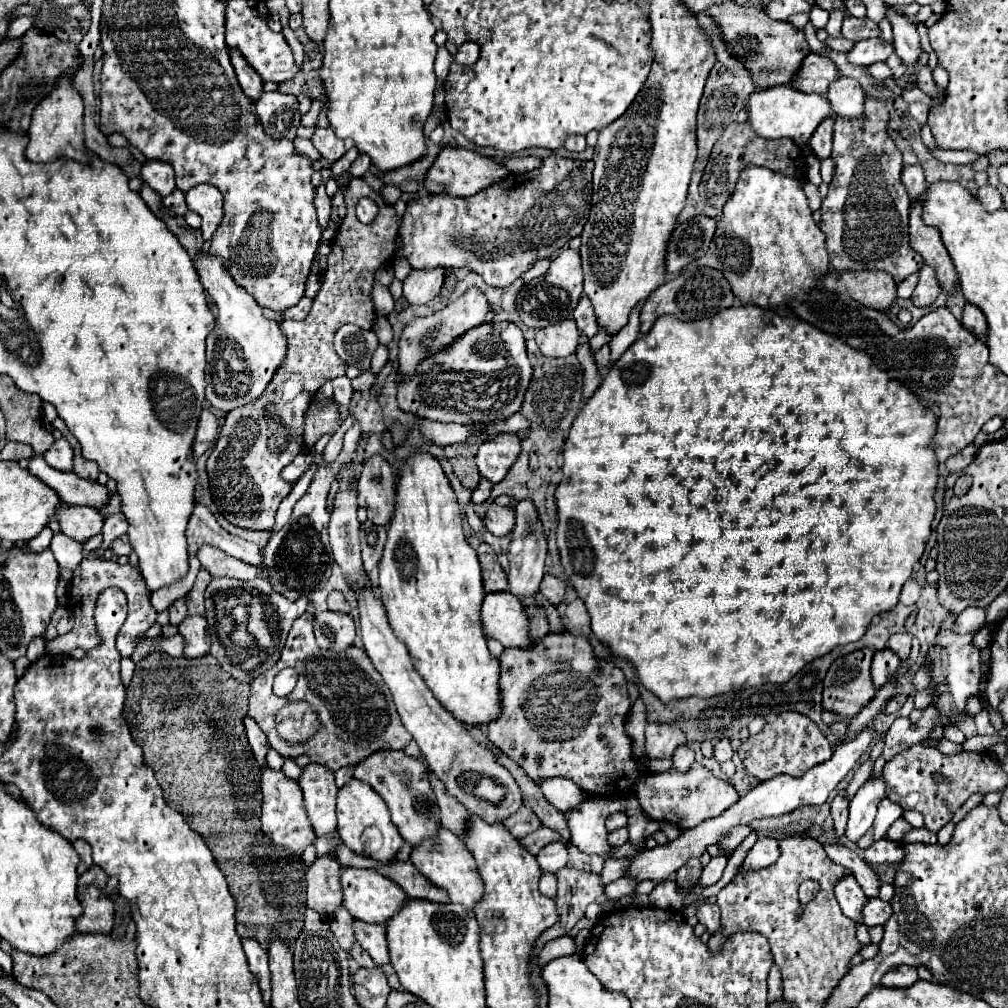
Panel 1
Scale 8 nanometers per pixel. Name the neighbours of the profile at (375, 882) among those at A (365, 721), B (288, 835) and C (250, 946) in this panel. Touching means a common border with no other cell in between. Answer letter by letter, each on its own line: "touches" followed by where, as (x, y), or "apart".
A: apart
B: apart
C: apart

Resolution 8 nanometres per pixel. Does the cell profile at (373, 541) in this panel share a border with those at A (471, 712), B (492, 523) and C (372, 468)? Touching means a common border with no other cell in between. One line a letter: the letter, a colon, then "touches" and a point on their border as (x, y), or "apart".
A: touches (384, 545)
B: apart
C: touches (376, 523)

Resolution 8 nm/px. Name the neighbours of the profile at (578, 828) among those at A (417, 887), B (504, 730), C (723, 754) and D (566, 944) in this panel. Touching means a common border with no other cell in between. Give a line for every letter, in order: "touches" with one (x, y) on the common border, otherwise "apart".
A: apart
B: touches (603, 796)
C: apart
D: apart

